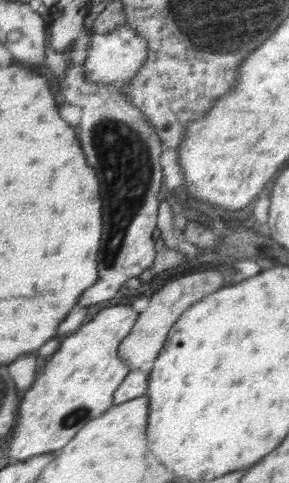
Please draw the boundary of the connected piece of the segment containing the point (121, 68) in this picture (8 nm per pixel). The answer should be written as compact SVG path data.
M125 26L104 35L94 34L89 44L88 58L84 64L86 79L98 85L117 87L122 94L122 88L132 79L136 72L146 63L148 58L148 43L143 40L134 28Z

